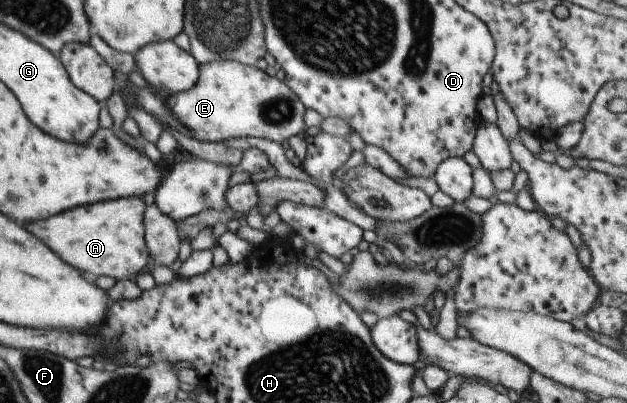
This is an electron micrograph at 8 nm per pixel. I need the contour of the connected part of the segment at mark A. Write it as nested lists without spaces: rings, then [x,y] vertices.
[[[135,197],[110,200],[108,203],[90,207],[90,211],[86,207],[74,207],[60,215],[52,215],[48,219],[28,223],[28,225],[24,225],[24,231],[28,231],[30,235],[36,235],[36,239],[40,239],[52,253],[60,255],[60,259],[64,259],[70,267],[80,267],[80,271],[88,269],[92,275],[108,275],[114,279],[124,279],[124,277],[148,270],[150,266],[150,257],[143,238],[145,207],[142,199]]]

